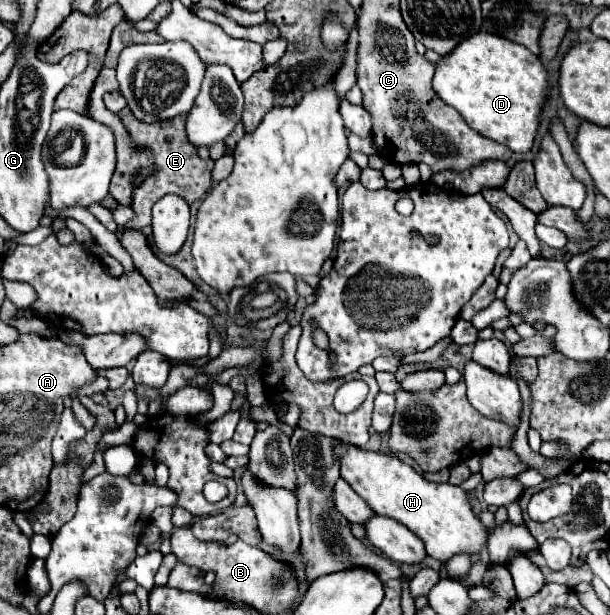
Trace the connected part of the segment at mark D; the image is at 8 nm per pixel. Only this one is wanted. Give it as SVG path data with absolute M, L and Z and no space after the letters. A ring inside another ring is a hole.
M479 31L477 35L463 39L451 53L441 57L437 61L433 77L433 91L439 95L443 103L455 107L471 129L475 129L487 139L507 145L513 153L525 153L533 145L541 117L541 107L547 97L545 87L547 87L547 73L537 55L533 55L525 45L513 43L501 35L485 31Z

